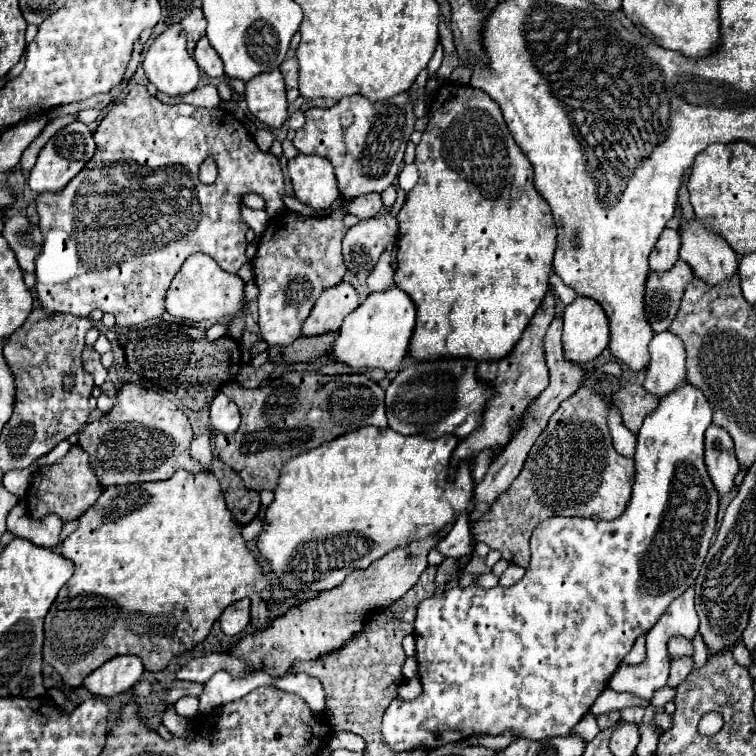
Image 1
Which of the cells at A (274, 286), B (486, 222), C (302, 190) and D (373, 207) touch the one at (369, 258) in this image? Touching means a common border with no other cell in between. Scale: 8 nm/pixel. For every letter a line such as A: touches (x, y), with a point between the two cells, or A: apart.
A: touches (341, 250)
B: touches (398, 227)
C: apart
D: touches (368, 218)

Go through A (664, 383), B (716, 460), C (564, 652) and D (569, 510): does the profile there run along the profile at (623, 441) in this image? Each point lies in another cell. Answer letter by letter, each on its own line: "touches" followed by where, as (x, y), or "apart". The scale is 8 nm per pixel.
A: apart
B: apart
C: touches (635, 445)
D: touches (610, 432)

